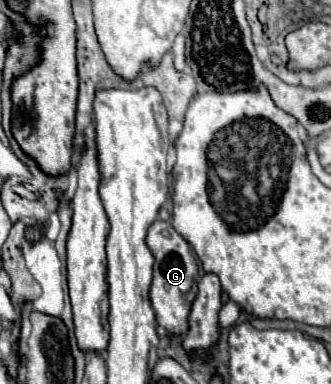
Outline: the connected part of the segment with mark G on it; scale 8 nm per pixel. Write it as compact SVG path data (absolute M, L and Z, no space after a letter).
M156 220L146 234L146 244L154 254L154 280L150 286L150 304L156 314L156 322L172 334L186 334L188 312L198 292L198 266L190 244L172 228L170 222Z

